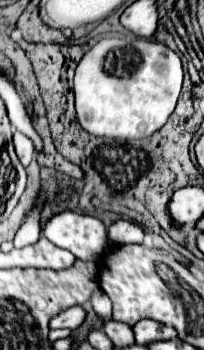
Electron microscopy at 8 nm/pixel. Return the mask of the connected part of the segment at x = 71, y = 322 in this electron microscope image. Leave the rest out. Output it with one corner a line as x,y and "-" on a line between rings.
74,305
66,311
62,311
60,315
56,315
52,321
50,321
50,327
52,329
62,329
62,327
68,327
68,329
78,329
86,319
86,309
82,305

